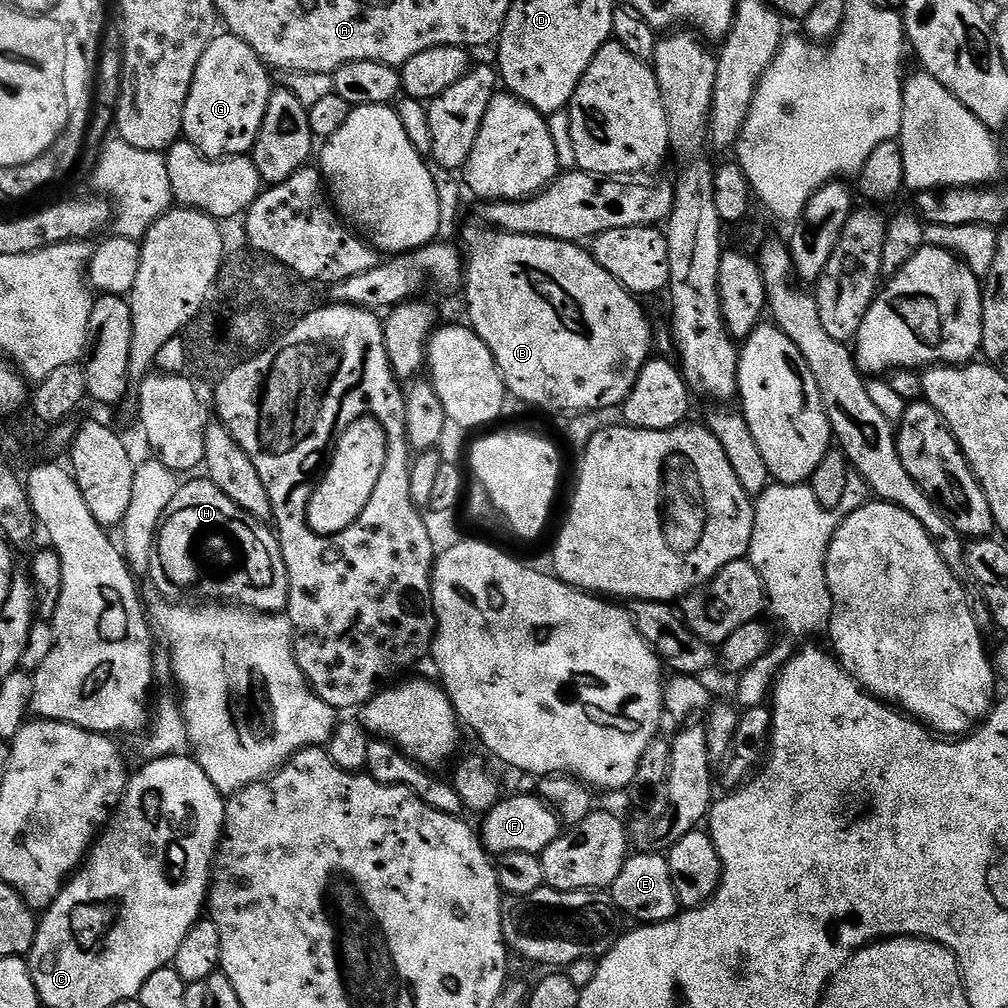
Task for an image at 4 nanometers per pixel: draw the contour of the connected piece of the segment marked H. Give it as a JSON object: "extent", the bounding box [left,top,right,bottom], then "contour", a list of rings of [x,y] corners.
{"extent":[154,479,288,614],"contour":[[[210,479],[181,483],[170,506],[166,506],[164,519],[156,531],[154,560],[158,568],[160,564],[160,572],[164,575],[159,592],[163,597],[171,597],[172,588],[181,588],[184,592],[197,592],[204,596],[200,598],[212,602],[231,602],[254,612],[280,614],[287,609],[288,575],[275,531],[265,521],[242,510],[242,506],[230,502],[230,498],[226,498],[226,494],[222,494]]]}

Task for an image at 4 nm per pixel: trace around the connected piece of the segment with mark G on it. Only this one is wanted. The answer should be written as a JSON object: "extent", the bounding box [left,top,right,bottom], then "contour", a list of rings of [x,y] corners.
{"extent":[183,34,274,158],"contour":[[[231,34],[217,35],[210,42],[206,54],[202,54],[202,62],[198,62],[198,70],[192,79],[190,94],[184,107],[183,135],[204,156],[227,158],[251,153],[258,138],[258,130],[262,126],[262,118],[266,118],[270,94],[274,90],[274,83],[272,84],[268,75],[268,65],[250,45],[242,42],[242,38]]]}

